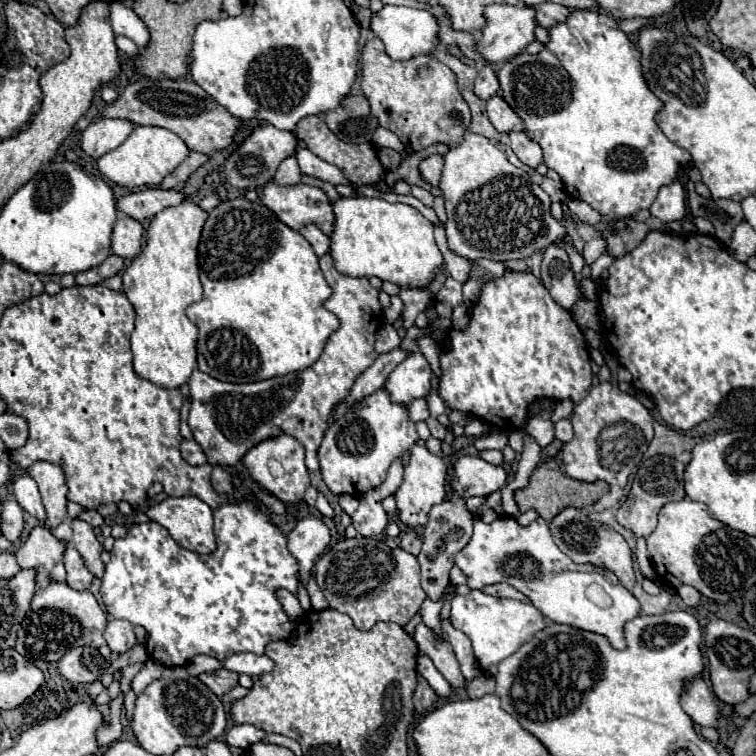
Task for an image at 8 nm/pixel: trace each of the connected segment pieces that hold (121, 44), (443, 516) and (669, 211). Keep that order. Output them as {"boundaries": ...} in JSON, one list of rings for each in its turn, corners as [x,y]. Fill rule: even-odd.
{"boundaries":[[[[115,37],[115,43],[117,43],[117,47],[123,51],[123,53],[127,53],[127,55],[131,55],[131,57],[135,57],[137,53],[139,53],[139,47],[131,41],[131,39],[127,39],[127,37]]],[[[463,499],[455,501],[443,501],[441,505],[435,505],[429,513],[429,521],[423,527],[423,547],[417,557],[421,565],[421,587],[427,593],[429,599],[443,599],[443,593],[449,585],[449,571],[453,567],[455,555],[469,543],[473,533],[473,515],[467,511]]],[[[675,181],[675,183],[661,187],[659,195],[653,201],[653,205],[649,207],[649,211],[653,217],[661,219],[663,223],[683,219],[687,213],[685,211],[685,189],[683,189],[683,185],[679,181]]]]}

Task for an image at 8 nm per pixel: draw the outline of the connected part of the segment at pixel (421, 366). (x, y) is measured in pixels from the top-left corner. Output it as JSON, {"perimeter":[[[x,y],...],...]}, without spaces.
{"perimeter":[[[421,353],[409,355],[383,385],[383,391],[391,395],[393,403],[411,403],[417,397],[423,397],[431,387],[431,367]]]}

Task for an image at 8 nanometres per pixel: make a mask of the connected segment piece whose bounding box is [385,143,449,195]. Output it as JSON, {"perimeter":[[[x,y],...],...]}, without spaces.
{"perimeter":[[[437,143],[437,145],[425,147],[425,149],[421,149],[421,151],[415,151],[415,153],[411,153],[411,155],[407,155],[407,157],[401,161],[401,165],[399,165],[397,171],[386,172],[385,184],[388,185],[388,187],[393,187],[397,181],[405,181],[405,183],[409,183],[409,185],[423,187],[423,189],[431,191],[433,195],[437,195],[439,189],[433,189],[429,183],[425,183],[425,181],[421,179],[421,175],[419,175],[419,171],[417,171],[417,165],[421,163],[421,159],[425,159],[425,157],[429,157],[429,155],[433,155],[433,153],[443,155],[447,149],[449,149],[447,145]]]}

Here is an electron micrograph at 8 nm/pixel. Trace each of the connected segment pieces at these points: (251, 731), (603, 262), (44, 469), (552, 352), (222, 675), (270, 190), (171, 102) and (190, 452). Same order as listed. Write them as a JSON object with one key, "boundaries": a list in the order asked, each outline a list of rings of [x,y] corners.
{"boundaries":[[[[235,725],[227,737],[225,737],[229,747],[239,747],[239,749],[247,749],[249,745],[257,743],[257,741],[269,741],[269,743],[279,743],[283,745],[283,735],[273,735],[273,733],[265,733],[253,725]]],[[[604,253],[591,265],[591,279],[598,279],[602,272],[608,269],[615,259],[608,253]]],[[[37,461],[27,471],[39,485],[39,493],[43,497],[43,505],[47,511],[47,527],[55,529],[67,517],[67,487],[65,487],[65,473],[59,465]]],[[[507,271],[507,275],[501,275],[499,279],[483,283],[479,299],[471,309],[469,327],[463,331],[451,331],[445,349],[439,349],[439,397],[449,409],[475,415],[503,431],[517,431],[527,425],[533,399],[547,397],[553,401],[571,399],[573,403],[581,403],[593,385],[589,363],[591,359],[585,337],[571,313],[551,299],[531,271]]],[[[219,669],[219,671],[209,671],[209,673],[201,673],[199,679],[215,693],[215,695],[223,695],[227,693],[229,689],[237,687],[237,673],[231,673],[231,671],[225,671],[225,669]]],[[[273,181],[265,185],[261,193],[261,203],[275,211],[275,215],[293,231],[307,225],[317,225],[323,233],[333,231],[333,211],[327,195],[309,185],[279,187]]],[[[141,79],[131,83],[117,101],[105,105],[99,111],[99,117],[109,119],[127,119],[135,125],[157,125],[179,135],[189,149],[211,155],[213,151],[225,149],[231,145],[233,135],[239,127],[239,119],[227,113],[225,107],[217,105],[199,85],[183,79]]],[[[183,439],[183,443],[181,443],[181,455],[193,467],[205,465],[209,461],[207,455],[203,455],[203,449],[199,447],[199,443],[195,443],[195,439],[189,439],[189,441]]]]}

